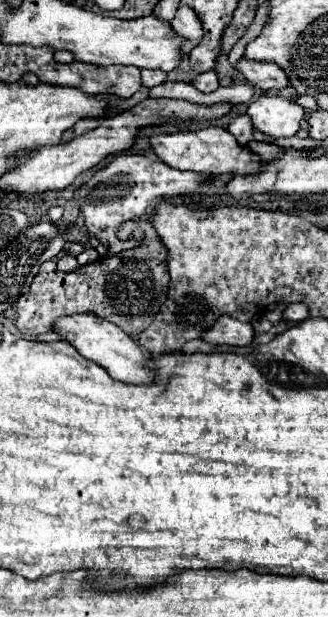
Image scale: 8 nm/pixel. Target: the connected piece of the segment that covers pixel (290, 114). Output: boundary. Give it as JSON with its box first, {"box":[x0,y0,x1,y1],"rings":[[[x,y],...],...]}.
{"box":[247,96,305,136],"rings":[[[259,96],[249,104],[247,114],[253,126],[269,136],[295,136],[305,110],[281,96]]]}

